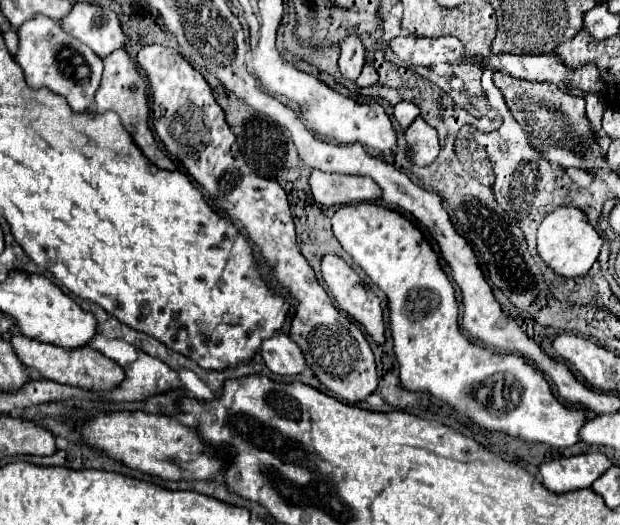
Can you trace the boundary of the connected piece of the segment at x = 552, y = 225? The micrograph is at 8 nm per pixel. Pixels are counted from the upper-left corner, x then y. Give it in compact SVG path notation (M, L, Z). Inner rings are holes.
M566 206L566 208L556 208L550 216L542 220L538 226L538 254L540 258L560 276L564 278L578 278L586 276L592 264L596 262L598 254L602 248L602 238L594 230L594 226L588 224L586 216L582 210Z

